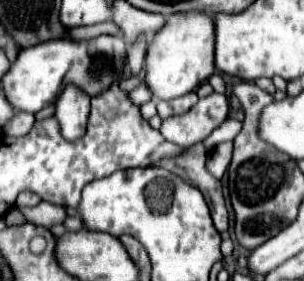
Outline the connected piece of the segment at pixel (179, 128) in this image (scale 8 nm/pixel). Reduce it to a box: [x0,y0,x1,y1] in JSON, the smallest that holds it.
[162,92,228,148]

